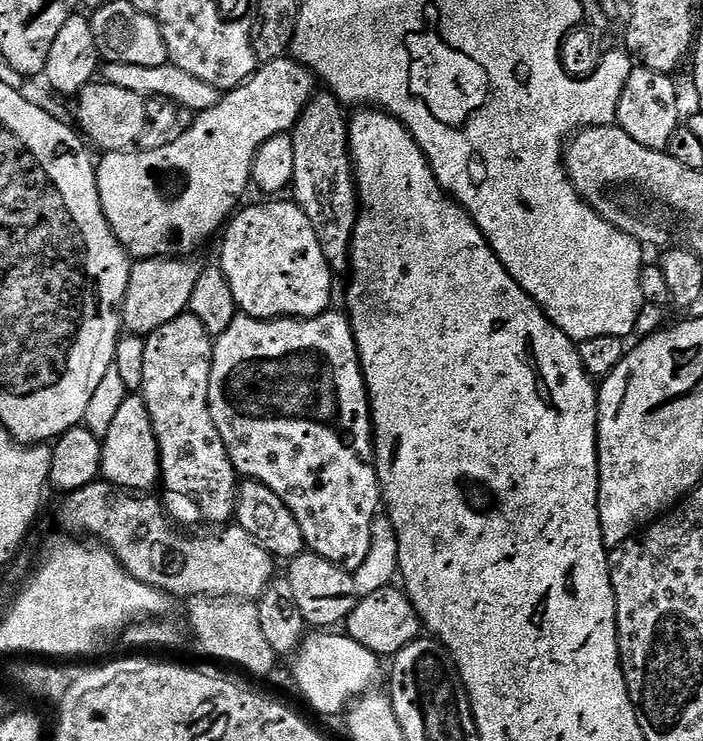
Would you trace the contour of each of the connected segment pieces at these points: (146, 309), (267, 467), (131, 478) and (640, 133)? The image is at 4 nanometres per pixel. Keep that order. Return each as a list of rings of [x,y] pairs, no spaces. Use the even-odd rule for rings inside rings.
[[[196,258],[136,260],[130,270],[124,304],[120,307],[123,331],[147,338],[154,330],[158,330],[158,326],[166,326],[166,322],[174,322],[174,318],[185,315],[201,267],[201,261],[196,261]]]
[[[329,310],[320,316],[303,318],[281,318],[278,320],[259,320],[253,316],[238,314],[221,336],[215,337],[212,346],[212,369],[210,370],[210,418],[222,434],[222,442],[230,454],[230,462],[241,477],[257,480],[262,486],[274,490],[282,502],[294,514],[302,530],[307,551],[316,552],[322,558],[337,564],[339,568],[354,573],[366,554],[370,554],[370,526],[381,511],[382,497],[376,473],[376,448],[372,445],[372,408],[368,404],[368,387],[364,385],[364,367],[356,349],[356,339],[352,333],[352,322],[343,311]]]
[[[130,394],[126,397],[110,430],[106,430],[106,434],[102,437],[102,443],[104,449],[100,474],[103,479],[137,494],[151,493],[152,487],[158,482],[161,483],[158,438],[154,434],[150,410],[146,410],[143,395]]]
[[[643,66],[633,67],[630,78],[626,78],[626,86],[622,86],[622,98],[618,98],[616,124],[626,130],[626,134],[638,142],[638,146],[655,152],[665,151],[670,142],[670,134],[681,127],[680,96],[676,93],[676,84],[672,79],[669,73]]]

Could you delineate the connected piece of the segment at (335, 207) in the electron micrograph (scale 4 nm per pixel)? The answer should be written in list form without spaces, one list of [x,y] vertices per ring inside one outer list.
[[[327,90],[317,91],[312,101],[306,106],[306,110],[302,110],[298,122],[290,133],[292,141],[294,142],[294,178],[292,179],[290,196],[297,206],[306,214],[306,218],[310,218],[310,226],[314,226],[314,234],[318,234],[318,246],[322,246],[322,254],[326,254],[326,262],[332,267],[333,273],[336,274],[340,274],[340,272],[347,273],[349,271],[350,257],[352,254],[352,235],[354,234],[356,218],[360,215],[360,201],[356,191],[356,173],[352,167],[352,153],[348,151],[348,125],[350,120],[347,115],[344,117],[344,112],[346,112],[345,105],[340,103],[337,96],[332,95],[332,93]]]

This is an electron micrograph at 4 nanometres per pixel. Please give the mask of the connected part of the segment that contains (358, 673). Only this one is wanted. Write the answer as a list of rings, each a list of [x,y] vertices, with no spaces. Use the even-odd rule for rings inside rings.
[[[316,630],[305,635],[300,641],[299,648],[294,653],[296,661],[292,664],[292,676],[296,679],[296,684],[300,687],[300,692],[304,695],[304,700],[316,712],[321,712],[324,716],[336,716],[345,711],[357,698],[369,693],[376,684],[376,679],[380,676],[381,657],[375,656],[366,646],[358,646],[354,638],[346,634],[340,636],[336,630]]]

